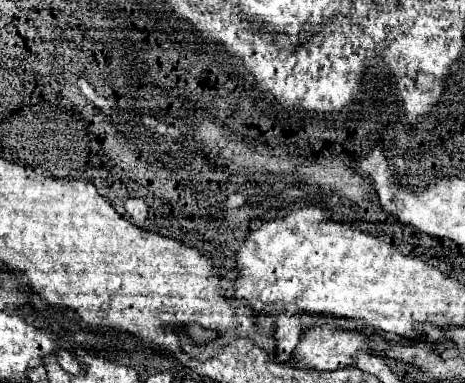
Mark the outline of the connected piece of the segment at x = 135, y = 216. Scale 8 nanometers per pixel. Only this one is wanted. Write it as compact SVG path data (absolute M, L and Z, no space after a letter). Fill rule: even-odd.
M126 199L124 209L126 209L126 215L130 217L130 221L132 221L134 225L144 223L146 213L148 213L148 207L146 207L146 203L144 203L142 199Z

